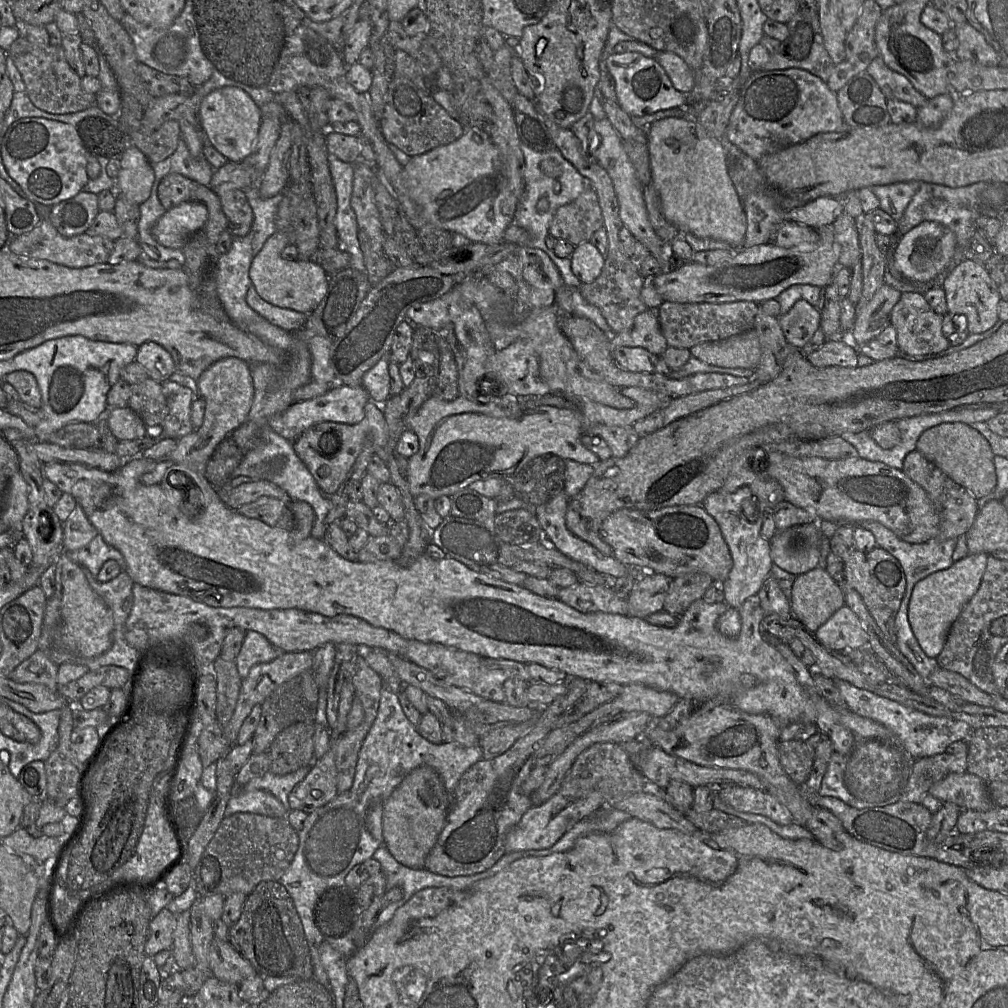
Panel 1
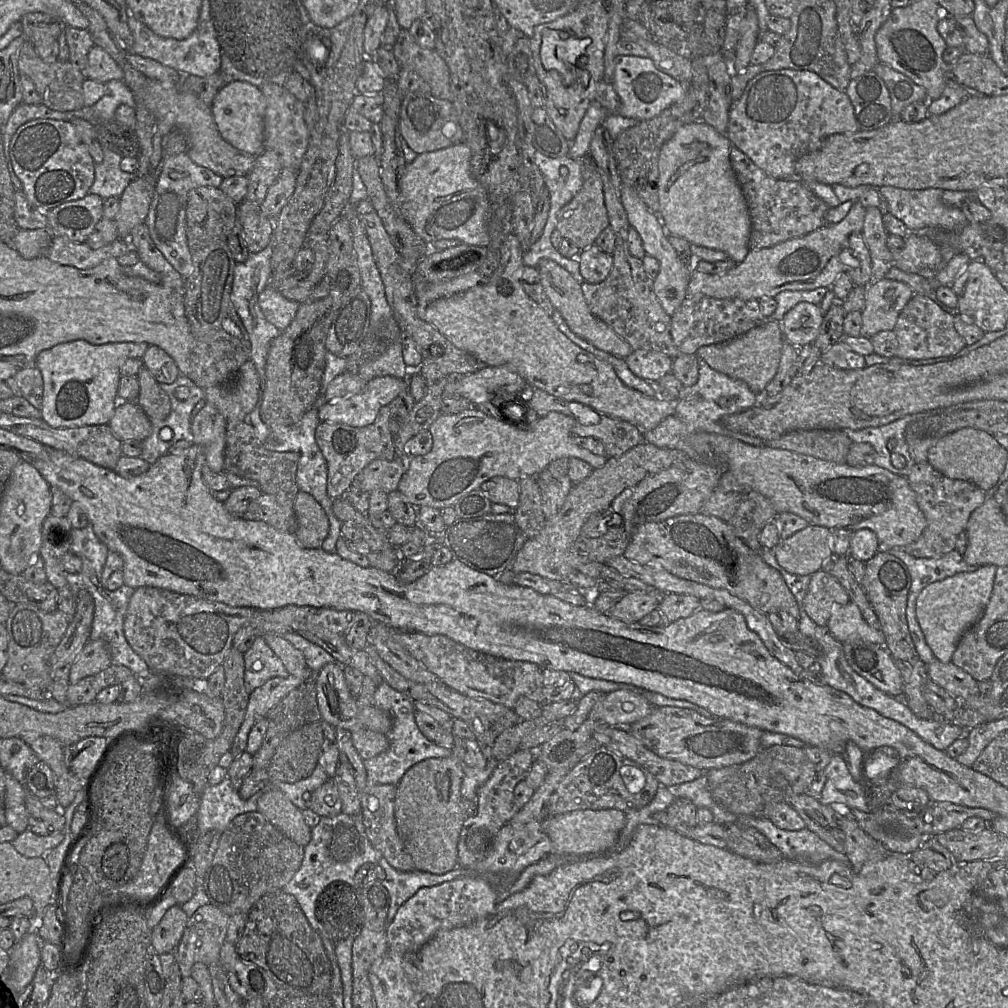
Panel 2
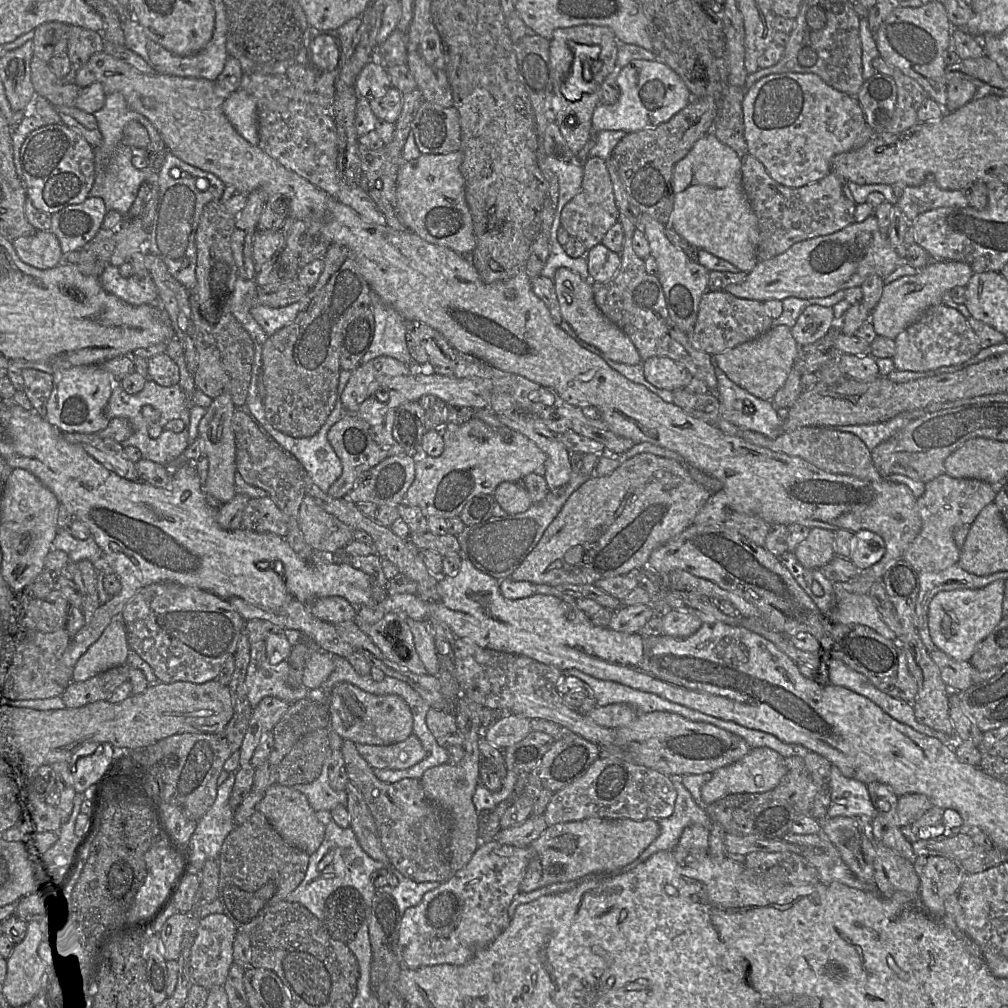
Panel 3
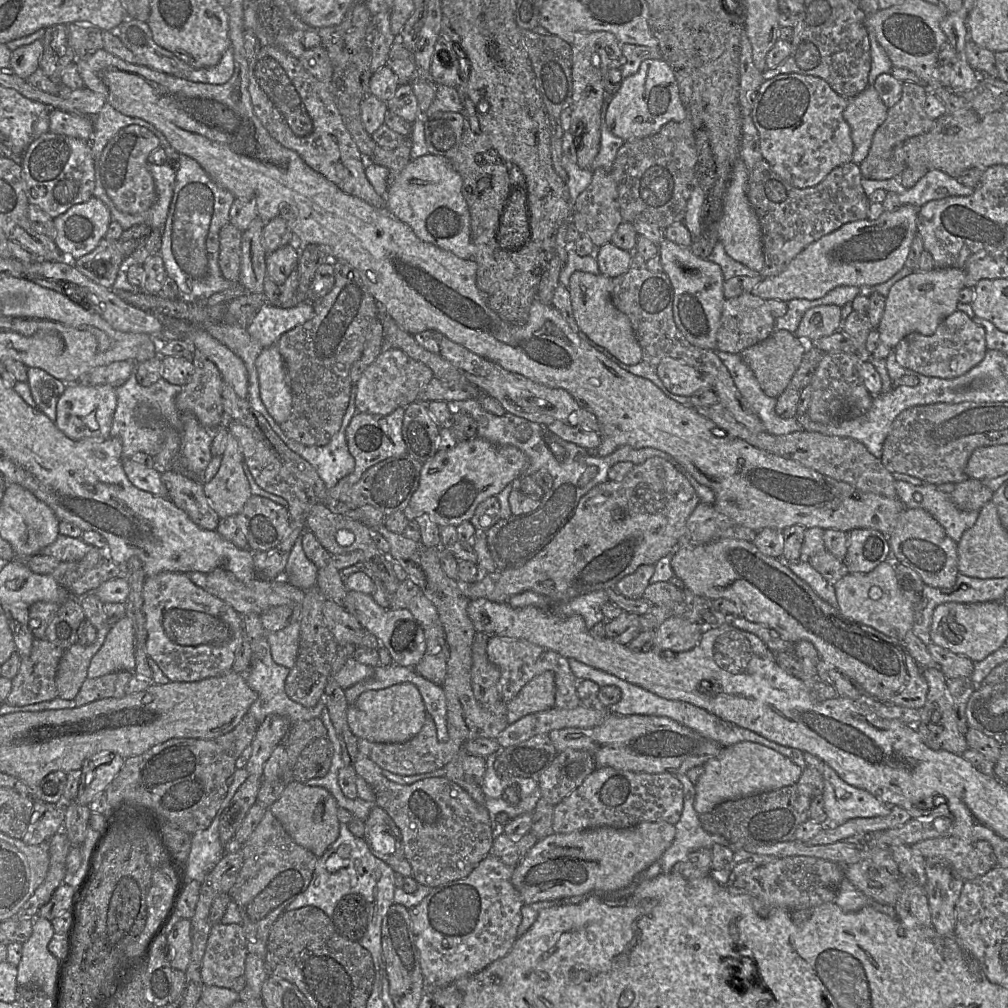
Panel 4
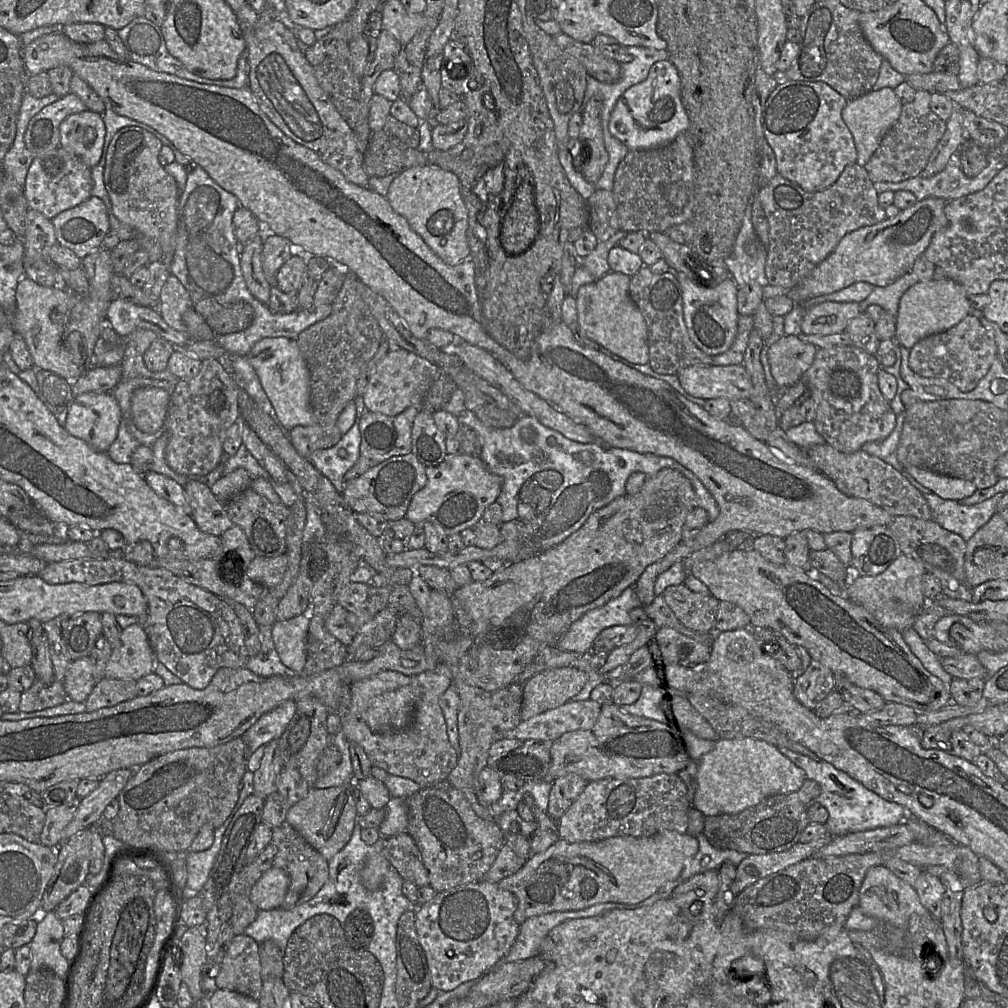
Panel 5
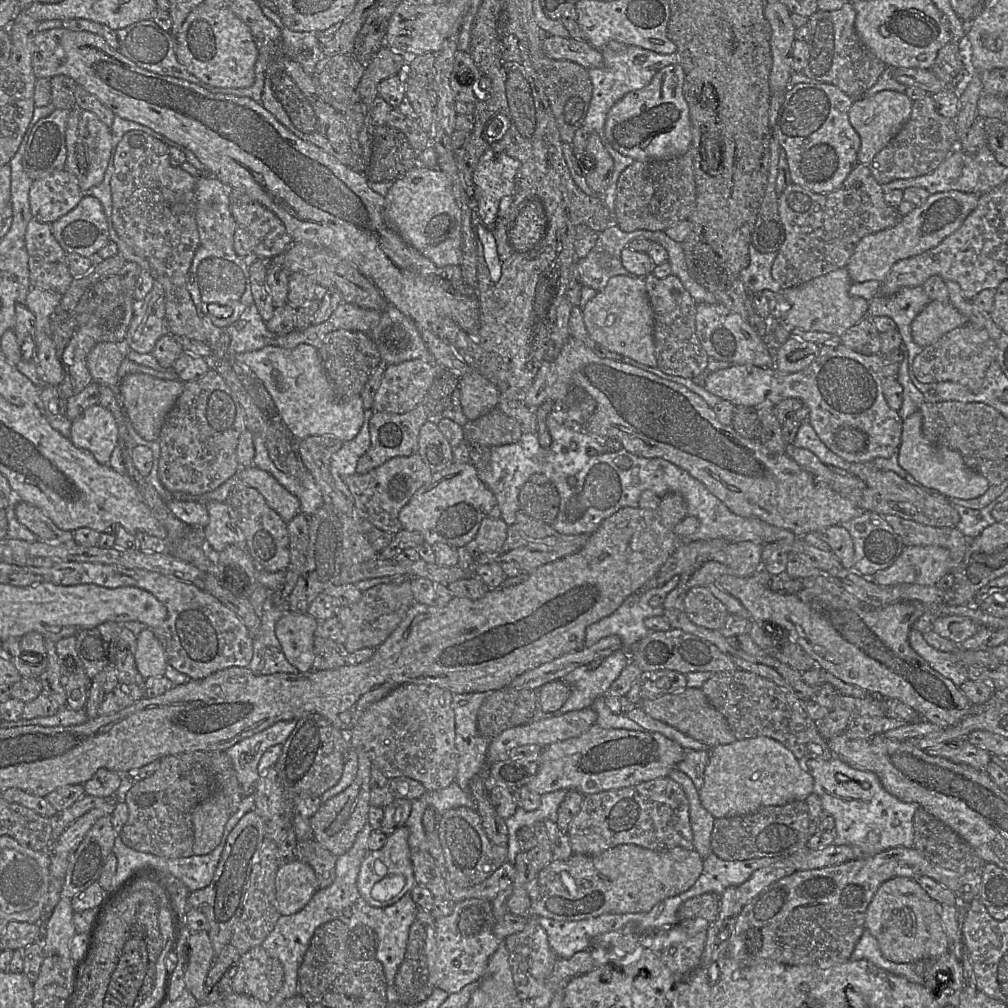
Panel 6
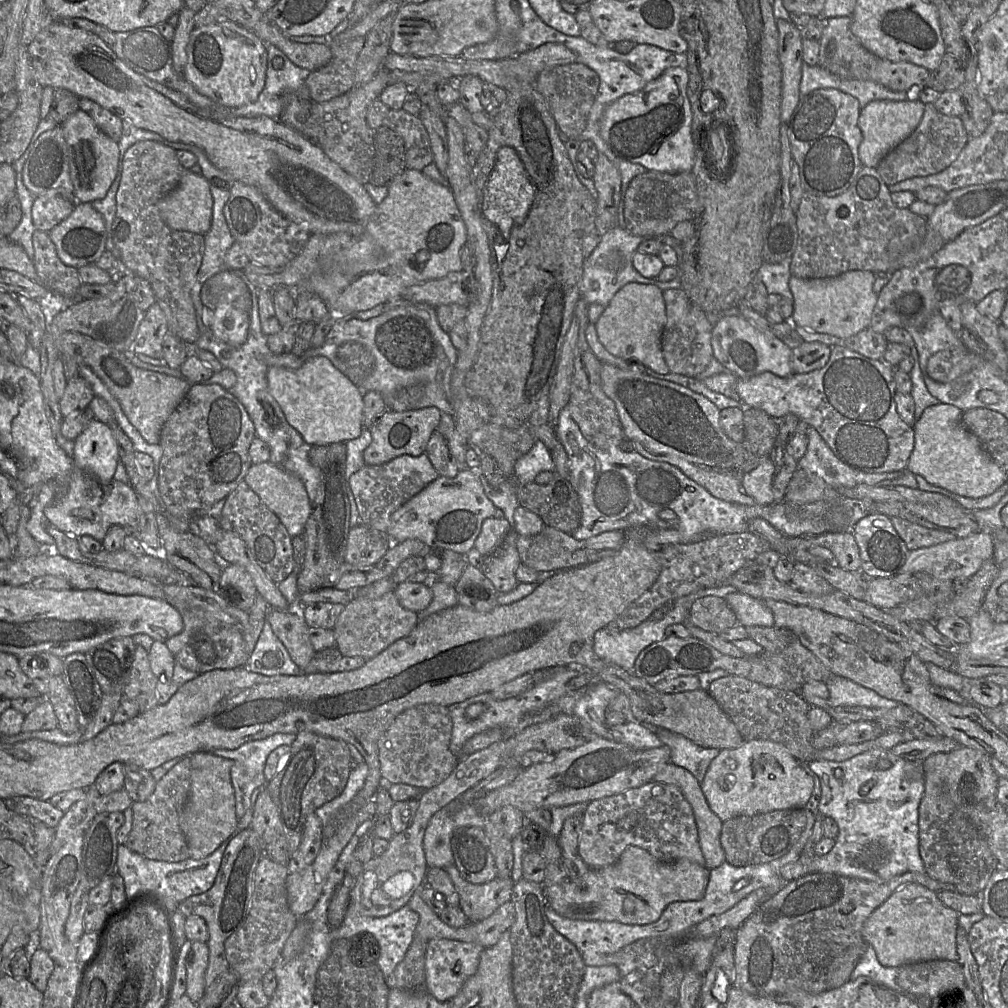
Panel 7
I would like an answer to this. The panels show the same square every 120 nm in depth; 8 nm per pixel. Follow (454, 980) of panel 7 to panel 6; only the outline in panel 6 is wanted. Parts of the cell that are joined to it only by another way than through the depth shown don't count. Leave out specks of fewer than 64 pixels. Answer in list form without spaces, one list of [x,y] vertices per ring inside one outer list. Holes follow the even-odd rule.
[[[470,898],[456,902],[451,914],[425,927],[425,949],[434,986],[448,994],[457,993],[482,977],[489,958],[502,943],[493,933],[494,923],[492,902]]]

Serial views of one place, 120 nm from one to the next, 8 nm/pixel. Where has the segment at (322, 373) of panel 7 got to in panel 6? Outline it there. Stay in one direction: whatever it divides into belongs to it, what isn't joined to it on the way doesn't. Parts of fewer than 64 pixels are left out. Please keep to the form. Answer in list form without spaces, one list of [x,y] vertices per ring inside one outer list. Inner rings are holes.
[[[305,343],[293,349],[265,346],[256,351],[236,354],[234,363],[240,364],[261,381],[271,396],[274,411],[296,440],[331,435],[344,442],[354,439],[359,433],[365,410],[362,398],[360,394],[346,400],[337,396],[316,347]]]

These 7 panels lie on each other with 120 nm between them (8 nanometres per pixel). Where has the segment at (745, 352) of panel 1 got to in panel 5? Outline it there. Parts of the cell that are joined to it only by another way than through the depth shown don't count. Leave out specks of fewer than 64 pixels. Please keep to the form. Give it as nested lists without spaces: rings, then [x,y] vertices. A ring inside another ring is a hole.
[[[785,335],[768,348],[768,361],[775,385],[787,389],[810,368],[819,348],[799,336]]]

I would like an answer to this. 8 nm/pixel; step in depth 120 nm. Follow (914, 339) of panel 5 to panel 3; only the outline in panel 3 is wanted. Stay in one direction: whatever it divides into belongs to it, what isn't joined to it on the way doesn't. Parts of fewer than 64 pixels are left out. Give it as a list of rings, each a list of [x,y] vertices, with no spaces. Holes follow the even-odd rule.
[[[931,261],[928,265],[911,276],[903,276],[889,284],[884,284],[881,298],[876,307],[870,311],[869,322],[877,335],[895,339],[903,330],[916,322],[931,306],[942,304],[945,293],[957,286],[968,284],[973,271],[960,261]]]

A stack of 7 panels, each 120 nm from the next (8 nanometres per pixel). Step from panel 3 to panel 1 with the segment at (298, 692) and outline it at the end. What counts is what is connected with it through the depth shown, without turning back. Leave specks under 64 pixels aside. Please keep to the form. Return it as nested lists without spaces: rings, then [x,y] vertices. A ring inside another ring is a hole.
[[[248,630],[235,662],[241,678],[247,677],[250,669],[260,663],[273,661],[279,652],[262,634]]]

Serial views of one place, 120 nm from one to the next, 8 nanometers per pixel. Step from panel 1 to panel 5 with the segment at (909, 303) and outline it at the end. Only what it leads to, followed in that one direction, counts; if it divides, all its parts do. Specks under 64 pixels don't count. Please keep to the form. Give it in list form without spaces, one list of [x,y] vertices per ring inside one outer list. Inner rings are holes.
[[[968,315],[947,331],[917,342],[910,349],[908,364],[922,377],[944,379],[961,391],[969,392],[987,374],[996,357],[997,345],[993,330],[983,326],[978,318]]]

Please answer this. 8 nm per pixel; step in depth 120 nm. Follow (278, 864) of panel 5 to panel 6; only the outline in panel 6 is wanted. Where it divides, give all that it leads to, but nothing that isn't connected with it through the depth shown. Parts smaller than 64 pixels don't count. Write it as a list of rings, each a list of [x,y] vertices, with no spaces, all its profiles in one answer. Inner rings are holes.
[[[314,840],[297,841],[296,859],[309,864],[315,871],[319,889],[328,887],[335,878],[336,856]]]

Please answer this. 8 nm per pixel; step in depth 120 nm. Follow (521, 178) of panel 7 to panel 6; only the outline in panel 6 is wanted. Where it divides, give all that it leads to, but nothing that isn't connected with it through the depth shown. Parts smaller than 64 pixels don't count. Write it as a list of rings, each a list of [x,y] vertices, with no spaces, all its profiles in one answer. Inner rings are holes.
[[[489,148],[480,158],[473,172],[475,199],[480,218],[485,225],[494,225],[498,218],[508,217],[520,161],[506,153],[495,153]]]

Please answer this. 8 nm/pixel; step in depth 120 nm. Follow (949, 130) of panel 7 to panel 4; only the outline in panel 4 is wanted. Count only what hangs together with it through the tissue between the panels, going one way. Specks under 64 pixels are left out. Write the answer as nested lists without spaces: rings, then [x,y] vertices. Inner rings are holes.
[[[908,81],[902,84],[900,100],[896,105],[888,109],[885,121],[874,133],[867,157],[859,164],[862,176],[865,179],[885,180],[898,178],[907,169],[902,143],[911,137],[928,132],[935,124],[935,120],[929,118],[924,111],[924,103],[928,95],[926,90],[922,86]]]

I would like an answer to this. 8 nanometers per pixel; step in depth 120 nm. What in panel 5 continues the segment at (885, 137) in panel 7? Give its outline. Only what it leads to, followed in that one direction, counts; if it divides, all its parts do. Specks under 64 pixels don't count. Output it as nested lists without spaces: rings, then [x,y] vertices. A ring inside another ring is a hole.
[[[885,87],[877,91],[869,91],[848,101],[842,110],[842,119],[853,136],[858,165],[864,167],[876,151],[884,135],[898,120],[902,105],[894,90]]]

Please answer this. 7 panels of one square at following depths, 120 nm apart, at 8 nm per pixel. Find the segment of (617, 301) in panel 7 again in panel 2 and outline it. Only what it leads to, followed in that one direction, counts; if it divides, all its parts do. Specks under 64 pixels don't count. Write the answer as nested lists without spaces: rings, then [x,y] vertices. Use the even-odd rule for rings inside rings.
[[[541,259],[536,265],[536,269],[545,293],[554,308],[561,313],[569,328],[577,336],[586,340],[597,349],[622,359],[625,359],[633,352],[630,344],[618,336],[612,327],[592,314],[584,298],[581,284],[565,268],[553,260]]]

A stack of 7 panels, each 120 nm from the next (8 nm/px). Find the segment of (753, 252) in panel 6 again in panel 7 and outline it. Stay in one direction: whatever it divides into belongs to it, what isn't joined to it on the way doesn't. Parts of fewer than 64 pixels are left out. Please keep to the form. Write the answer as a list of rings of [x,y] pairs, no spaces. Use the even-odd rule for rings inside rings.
[[[791,258],[780,263],[763,262],[757,277],[765,284],[769,294],[778,294],[793,305],[794,298],[789,288],[789,280],[792,277],[790,263]]]

